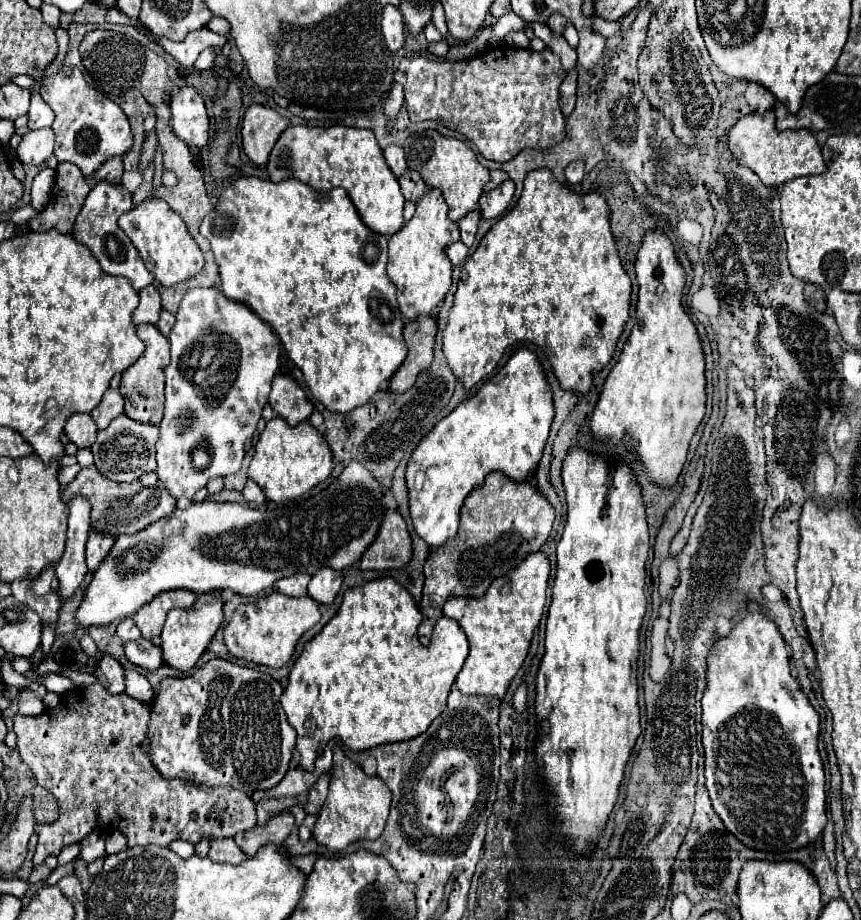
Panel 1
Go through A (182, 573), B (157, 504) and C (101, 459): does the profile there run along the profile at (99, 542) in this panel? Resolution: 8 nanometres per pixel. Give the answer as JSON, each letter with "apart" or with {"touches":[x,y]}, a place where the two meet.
{"A":{"touches":[105,556]},"B":{"touches":[104,531]},"C":"apart"}

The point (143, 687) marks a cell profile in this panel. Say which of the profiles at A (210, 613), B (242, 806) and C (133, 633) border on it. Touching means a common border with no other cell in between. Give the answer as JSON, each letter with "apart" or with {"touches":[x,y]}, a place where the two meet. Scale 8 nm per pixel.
{"A":"apart","B":{"touches":[134,698]},"C":"apart"}

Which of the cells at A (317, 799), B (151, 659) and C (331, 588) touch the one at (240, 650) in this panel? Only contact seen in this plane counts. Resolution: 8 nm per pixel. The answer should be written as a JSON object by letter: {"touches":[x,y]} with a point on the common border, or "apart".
{"A":"apart","B":"apart","C":{"touches":[313,599]}}

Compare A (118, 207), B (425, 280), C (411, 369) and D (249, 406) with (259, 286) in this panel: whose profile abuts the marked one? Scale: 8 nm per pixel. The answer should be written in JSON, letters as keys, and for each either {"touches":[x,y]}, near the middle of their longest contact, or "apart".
{"A":"apart","B":{"touches":[392,281]},"C":{"touches":[405,356]},"D":{"touches":[255,313]}}

